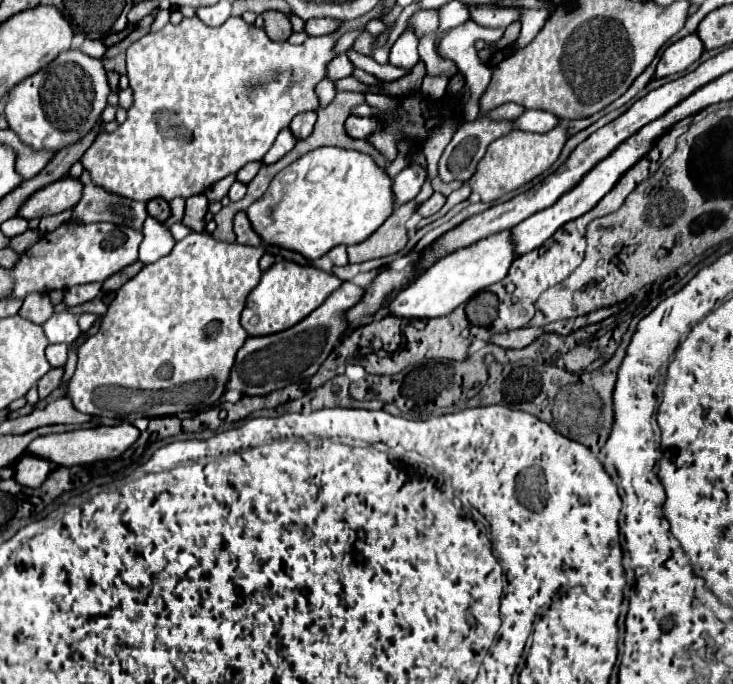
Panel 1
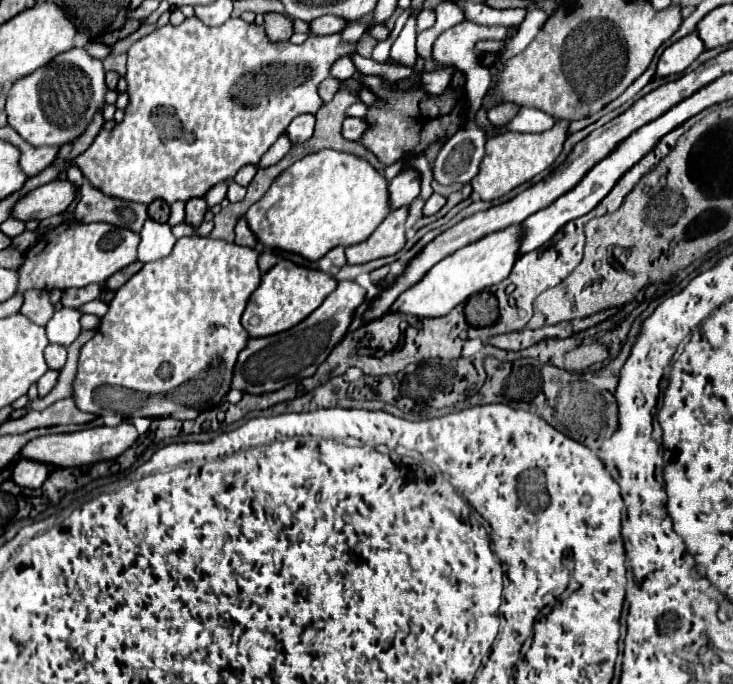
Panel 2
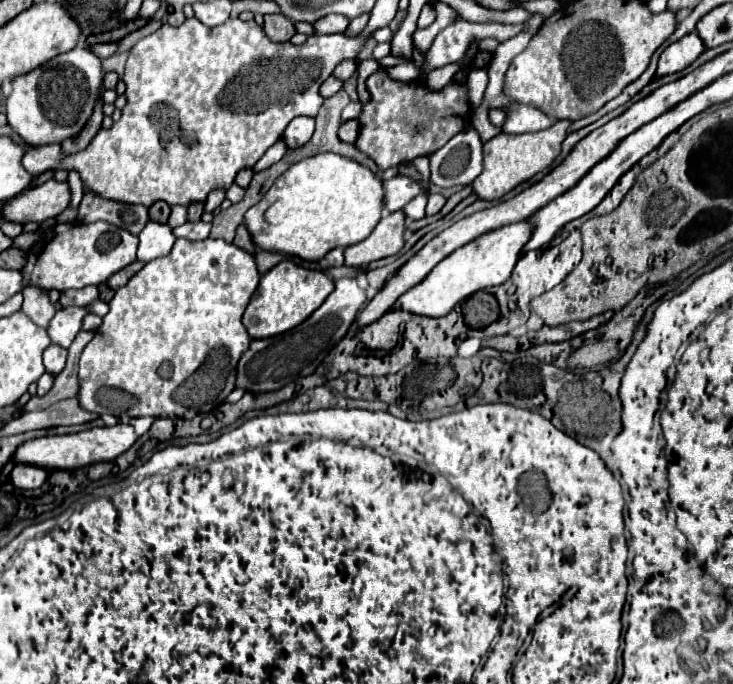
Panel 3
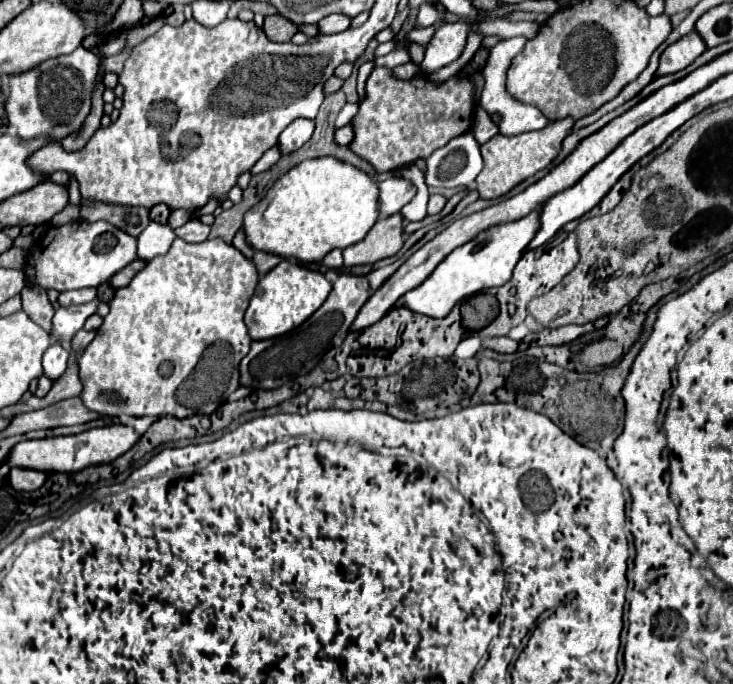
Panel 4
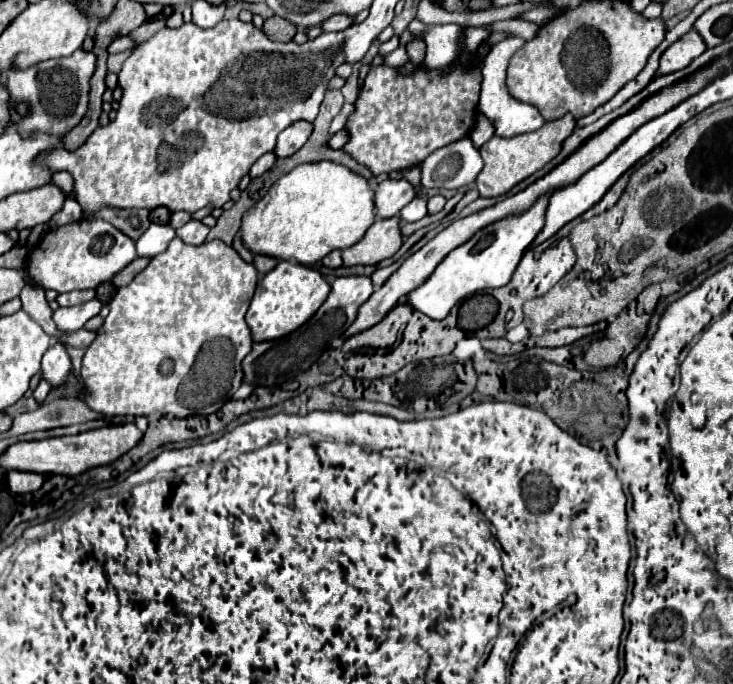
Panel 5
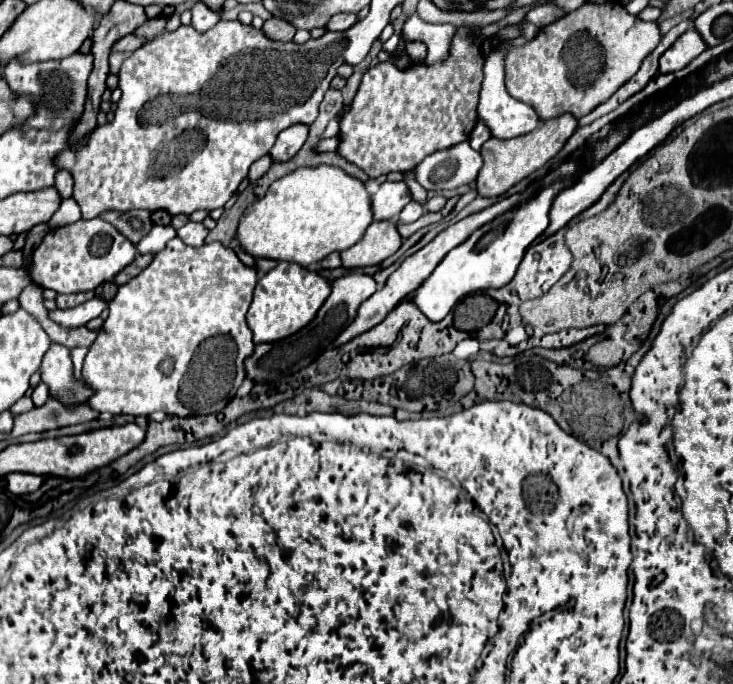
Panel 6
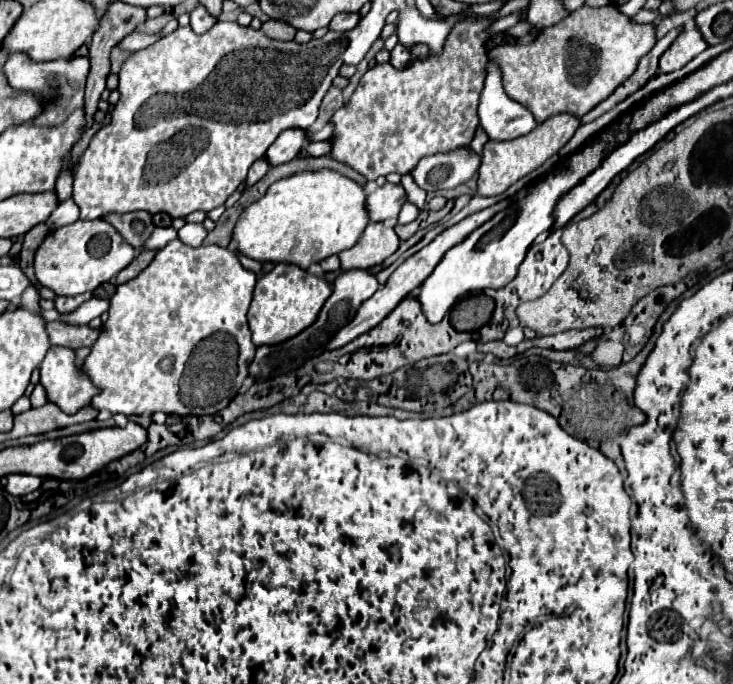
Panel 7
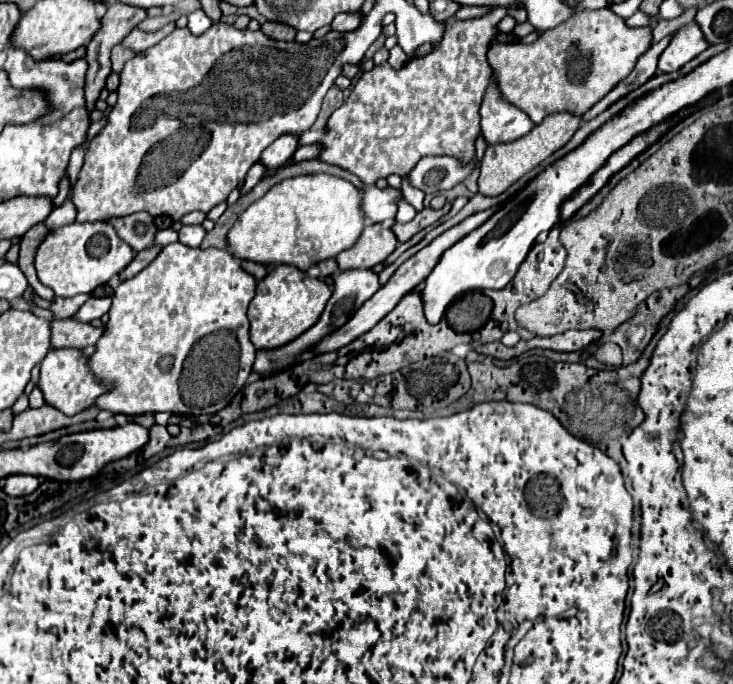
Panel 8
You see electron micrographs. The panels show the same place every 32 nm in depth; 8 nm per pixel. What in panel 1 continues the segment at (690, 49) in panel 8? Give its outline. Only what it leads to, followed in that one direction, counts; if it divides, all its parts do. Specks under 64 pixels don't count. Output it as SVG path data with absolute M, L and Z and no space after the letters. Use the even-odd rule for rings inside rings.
M690 34L688 38L682 38L668 46L656 66L656 78L672 76L678 72L684 72L688 66L692 66L704 52L704 46L696 34Z

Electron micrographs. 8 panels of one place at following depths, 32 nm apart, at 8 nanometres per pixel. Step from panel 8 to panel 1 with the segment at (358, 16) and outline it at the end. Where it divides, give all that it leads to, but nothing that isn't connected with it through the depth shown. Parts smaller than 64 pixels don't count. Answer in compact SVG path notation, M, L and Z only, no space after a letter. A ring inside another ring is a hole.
M316 18L316 20L306 20L304 30L308 36L324 36L330 34L332 30L336 30L338 22L332 18Z

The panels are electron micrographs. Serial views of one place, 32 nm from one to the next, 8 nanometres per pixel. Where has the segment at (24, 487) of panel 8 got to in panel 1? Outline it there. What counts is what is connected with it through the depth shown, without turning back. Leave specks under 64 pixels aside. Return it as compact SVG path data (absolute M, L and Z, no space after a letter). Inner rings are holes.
M24 454L18 462L16 462L16 480L22 486L30 486L30 488L38 488L46 476L50 474L52 464L50 460L44 458L36 458L32 454Z

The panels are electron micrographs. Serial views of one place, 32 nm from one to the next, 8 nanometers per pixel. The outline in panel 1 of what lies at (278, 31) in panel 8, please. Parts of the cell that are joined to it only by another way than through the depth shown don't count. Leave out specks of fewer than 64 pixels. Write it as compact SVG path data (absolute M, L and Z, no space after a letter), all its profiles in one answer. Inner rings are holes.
M266 10L262 14L264 18L264 32L268 34L268 38L272 40L286 40L292 34L292 26L286 14L278 12L278 10Z

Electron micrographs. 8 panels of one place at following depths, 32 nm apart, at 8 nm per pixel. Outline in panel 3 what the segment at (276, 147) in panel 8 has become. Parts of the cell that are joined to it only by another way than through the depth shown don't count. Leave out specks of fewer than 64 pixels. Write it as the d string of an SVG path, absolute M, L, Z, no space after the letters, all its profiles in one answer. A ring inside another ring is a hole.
M300 116L300 118L292 120L292 124L288 124L282 138L286 140L288 148L298 148L308 140L308 132L312 132L312 130L314 130L314 118Z

